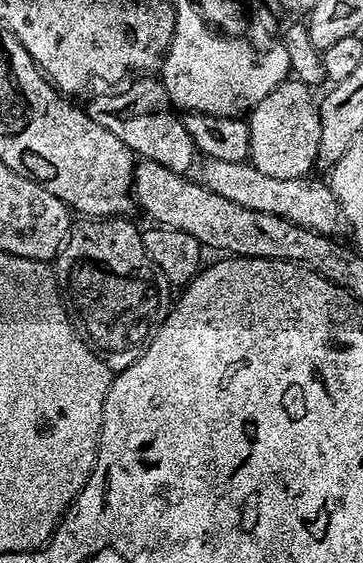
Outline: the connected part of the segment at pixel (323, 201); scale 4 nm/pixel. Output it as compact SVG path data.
M203 158L197 164L197 171L196 179L202 187L214 195L219 195L224 201L232 201L232 205L240 205L256 213L278 215L281 219L287 219L289 223L295 223L297 227L303 227L305 231L313 231L314 234L325 237L335 234L333 231L337 229L338 223L340 227L338 207L335 205L329 186L325 182L317 183L314 177L300 179L268 177L246 161L228 163L210 158Z

